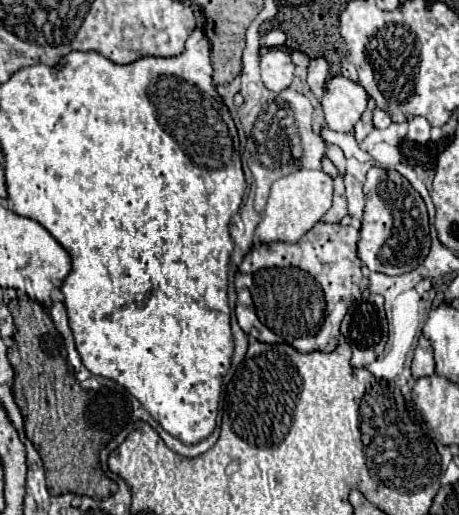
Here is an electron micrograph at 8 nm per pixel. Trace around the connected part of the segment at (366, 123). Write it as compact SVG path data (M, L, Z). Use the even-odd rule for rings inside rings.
M370 98L366 112L364 112L362 118L358 120L358 124L354 126L354 132L356 132L356 140L358 140L358 142L362 142L362 140L374 130L374 126L372 126L372 110L374 110L374 100Z

